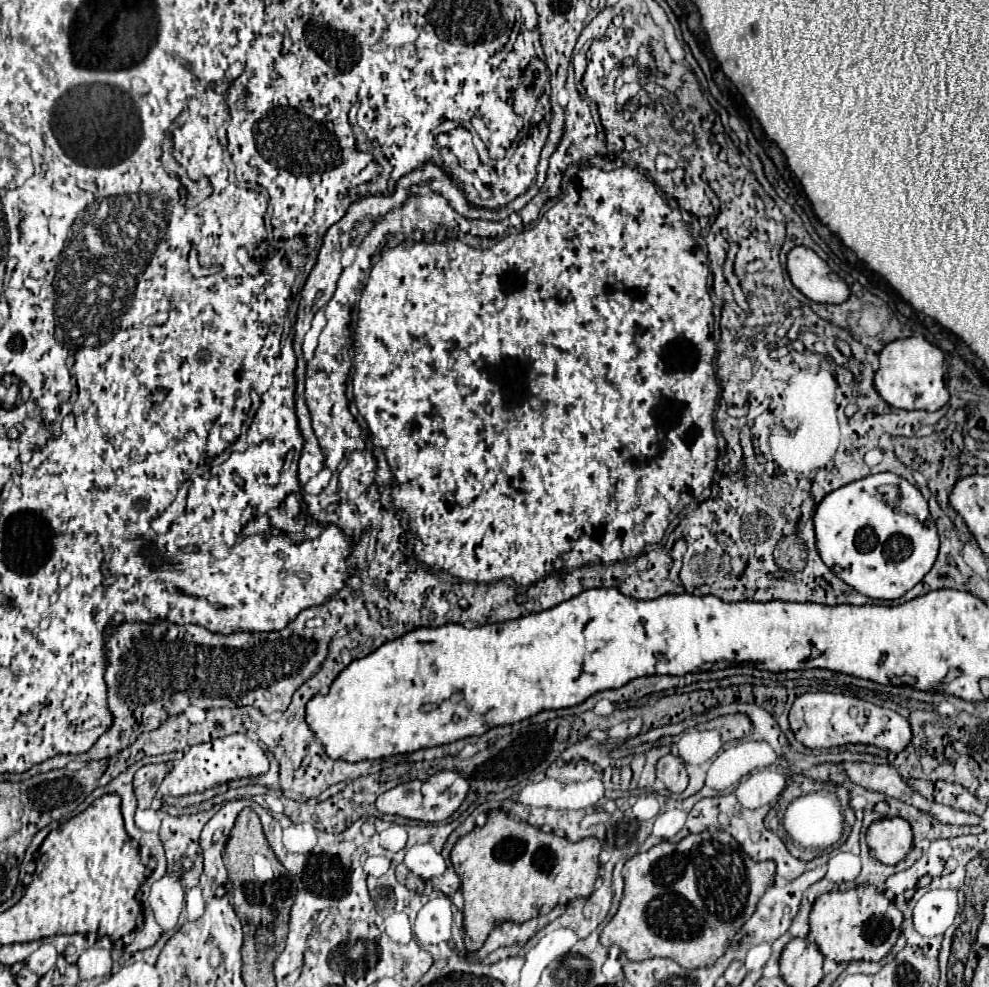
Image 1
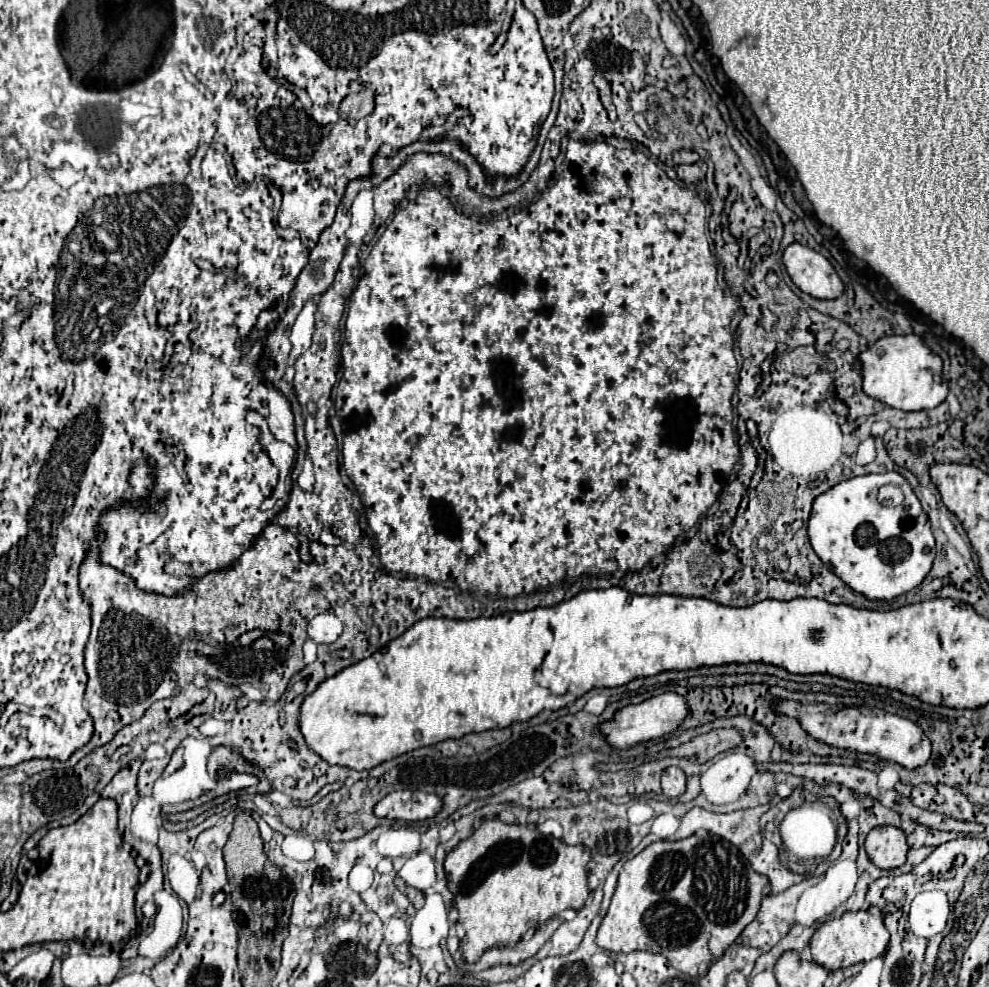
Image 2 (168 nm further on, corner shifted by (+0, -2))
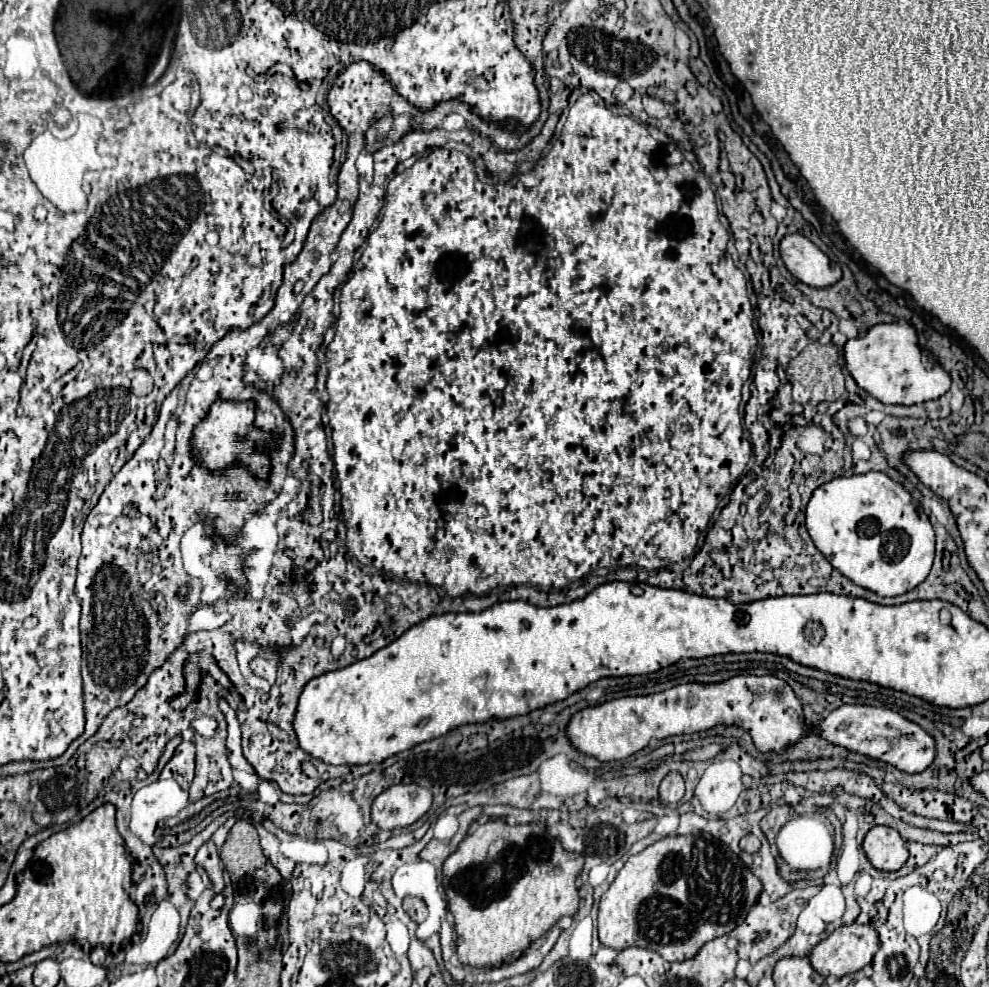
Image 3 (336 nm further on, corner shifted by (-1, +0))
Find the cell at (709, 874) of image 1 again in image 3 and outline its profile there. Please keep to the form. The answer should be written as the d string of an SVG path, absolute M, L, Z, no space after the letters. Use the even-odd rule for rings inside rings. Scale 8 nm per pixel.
M710 833L674 835L656 841L644 851L632 855L618 871L610 889L600 899L598 937L600 943L622 951L626 947L642 947L660 953L666 961L694 959L704 943L730 933L738 927L762 893L760 879L730 851L722 841Z

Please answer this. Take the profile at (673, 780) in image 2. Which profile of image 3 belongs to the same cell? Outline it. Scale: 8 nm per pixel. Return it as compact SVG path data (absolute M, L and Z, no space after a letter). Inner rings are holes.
M670 771L660 783L660 799L664 803L678 803L684 797L684 779L680 773Z

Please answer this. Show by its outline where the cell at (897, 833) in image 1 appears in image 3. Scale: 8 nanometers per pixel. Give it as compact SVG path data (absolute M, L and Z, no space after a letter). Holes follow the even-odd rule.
M886 825L872 827L864 837L864 853L880 871L898 871L908 861L906 841Z

